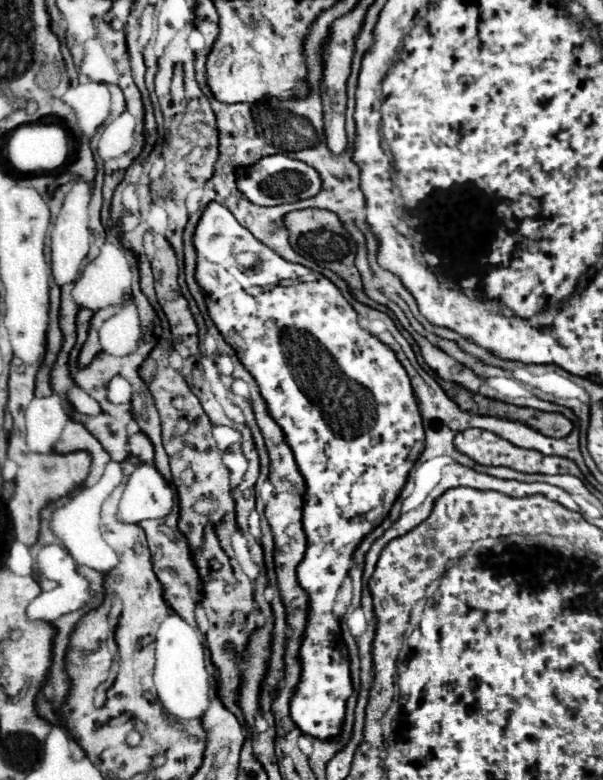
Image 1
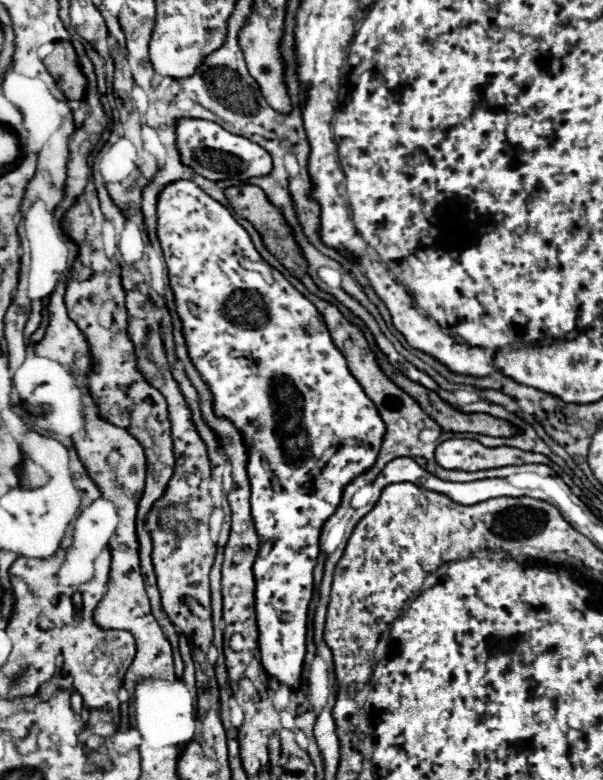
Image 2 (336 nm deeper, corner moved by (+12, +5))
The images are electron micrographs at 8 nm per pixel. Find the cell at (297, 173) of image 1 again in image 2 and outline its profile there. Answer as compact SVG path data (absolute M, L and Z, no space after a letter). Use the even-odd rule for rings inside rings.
M180 119L176 123L176 141L182 155L182 161L192 167L198 175L220 181L230 179L238 183L246 183L252 177L266 177L272 173L272 157L266 149L252 143L246 137L228 133L218 123L202 121L202 119Z

